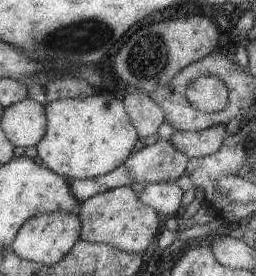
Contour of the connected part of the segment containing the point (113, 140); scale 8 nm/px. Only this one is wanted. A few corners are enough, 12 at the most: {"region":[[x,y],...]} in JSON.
{"region":[[110,93],[57,99],[34,149],[63,178],[128,159],[137,133]]}

